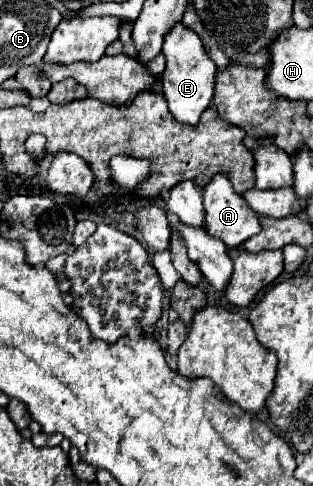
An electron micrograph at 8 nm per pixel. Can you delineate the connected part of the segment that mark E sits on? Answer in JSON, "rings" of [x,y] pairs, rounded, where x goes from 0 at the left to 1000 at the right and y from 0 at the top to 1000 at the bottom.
{"rings":[[[559,49],[559,58],[527,74],[521,111],[534,119],[534,140],[521,148],[514,169],[521,169],[521,198],[540,210],[540,226],[559,239],[559,247],[623,259],[642,235],[674,218],[681,165],[693,152],[693,136],[661,115],[642,78],[617,62],[597,62],[578,49]]]}

